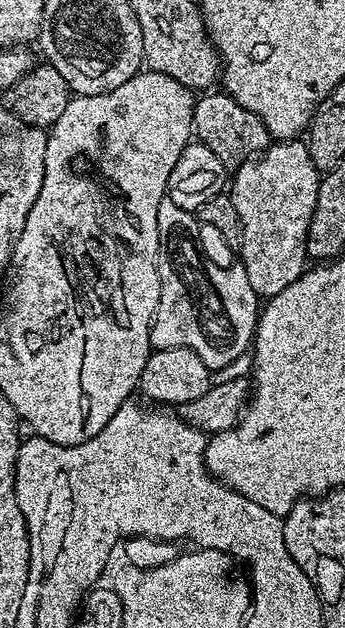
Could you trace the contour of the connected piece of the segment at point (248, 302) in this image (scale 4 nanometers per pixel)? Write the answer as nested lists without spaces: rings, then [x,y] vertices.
[[[163,199],[161,206],[157,206],[157,234],[159,235],[159,273],[161,274],[161,298],[159,305],[155,311],[155,320],[151,323],[151,347],[157,348],[184,348],[185,350],[193,350],[193,354],[197,354],[197,358],[201,358],[201,362],[205,362],[205,366],[212,370],[218,370],[229,366],[229,362],[233,362],[241,355],[244,355],[252,347],[255,339],[255,328],[259,324],[259,314],[261,311],[261,298],[253,290],[253,286],[249,286],[249,274],[245,274],[242,263],[235,262],[232,268],[222,268],[215,260],[207,257],[207,252],[203,249],[203,244],[198,240],[201,228],[200,221],[197,219],[195,212],[186,212],[181,206],[177,206],[177,202]]]

